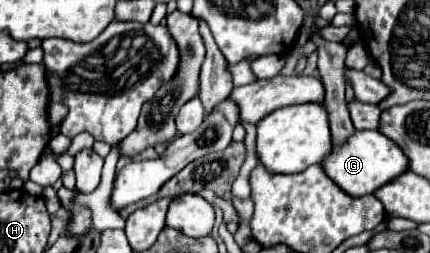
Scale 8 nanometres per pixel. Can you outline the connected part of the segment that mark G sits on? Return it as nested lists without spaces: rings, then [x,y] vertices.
[[[358,131],[342,147],[336,147],[332,151],[332,157],[328,157],[328,161],[322,161],[322,167],[326,169],[328,177],[350,197],[364,197],[404,175],[410,169],[410,163],[402,149],[380,131]]]

